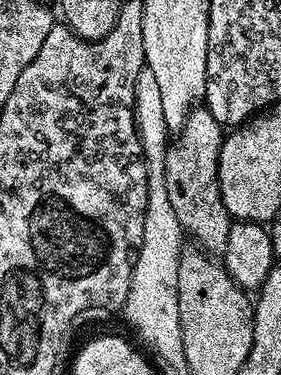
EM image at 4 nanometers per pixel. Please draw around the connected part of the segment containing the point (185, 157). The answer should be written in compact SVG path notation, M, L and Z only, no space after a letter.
M206 106L192 108L173 142L166 146L163 171L165 190L169 193L173 214L177 214L177 222L182 231L188 237L191 235L196 240L192 241L202 251L215 258L222 257L229 242L229 230L233 223L225 210L219 185L219 155L224 135L224 125L219 124L217 118L213 118L213 114Z

